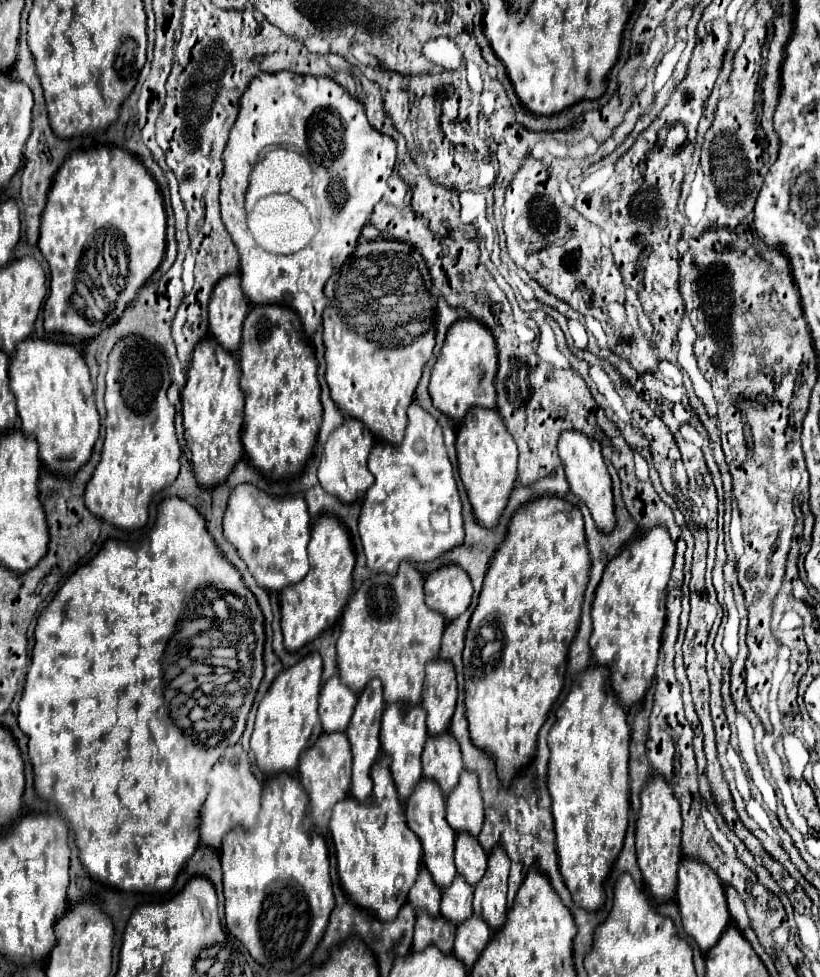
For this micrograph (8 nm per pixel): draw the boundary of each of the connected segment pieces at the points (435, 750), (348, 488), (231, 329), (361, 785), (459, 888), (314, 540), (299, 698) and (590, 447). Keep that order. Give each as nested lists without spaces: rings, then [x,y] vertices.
[[[450,732],[440,736],[428,736],[422,752],[424,776],[438,782],[442,792],[448,796],[458,784],[458,776],[464,770],[462,754],[456,738]]]
[[[346,418],[340,428],[332,430],[328,442],[324,444],[324,452],[318,466],[318,480],[326,492],[332,496],[340,496],[340,500],[360,500],[364,492],[374,484],[374,476],[368,472],[368,454],[374,446],[374,434],[360,422]]]
[[[240,274],[220,278],[212,290],[208,318],[210,334],[226,348],[234,350],[240,344],[244,316],[248,314],[248,298],[240,288]]]
[[[372,680],[358,696],[358,704],[356,704],[356,712],[352,714],[352,720],[346,728],[346,736],[352,744],[352,784],[350,784],[350,794],[356,800],[368,800],[370,792],[372,792],[372,782],[368,782],[368,772],[372,768],[372,764],[376,762],[376,756],[380,756],[380,718],[382,712],[386,708],[384,696],[382,696],[382,684],[380,680]]]
[[[458,874],[454,882],[442,890],[440,914],[448,916],[454,924],[460,924],[460,920],[472,916],[472,892],[474,888],[468,886],[468,882]]]
[[[320,516],[312,526],[310,542],[308,542],[308,558],[310,572],[298,584],[286,586],[280,592],[280,614],[282,614],[282,634],[284,648],[294,652],[302,648],[306,642],[318,638],[326,628],[334,626],[340,614],[344,612],[344,604],[352,592],[352,570],[354,570],[354,552],[348,530],[334,516]]]
[[[310,652],[304,660],[294,664],[292,668],[280,672],[266,692],[264,700],[256,712],[254,734],[250,740],[250,748],[256,756],[256,764],[264,772],[294,772],[300,752],[314,744],[316,736],[322,732],[320,716],[318,716],[318,694],[322,676],[322,658],[318,652]]]
[[[562,432],[560,440],[558,440],[558,452],[560,452],[560,460],[564,464],[564,472],[566,472],[570,492],[574,496],[578,496],[588,506],[596,526],[602,528],[604,532],[610,532],[614,528],[612,480],[610,480],[606,462],[602,458],[600,444],[594,438],[582,434],[582,432]]]

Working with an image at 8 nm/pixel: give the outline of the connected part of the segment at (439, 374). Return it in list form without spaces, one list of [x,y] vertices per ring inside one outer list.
[[[464,318],[448,328],[440,358],[434,364],[432,378],[430,378],[430,396],[434,406],[450,416],[452,420],[460,422],[468,408],[482,406],[494,408],[496,406],[496,390],[494,390],[494,376],[498,370],[498,348],[494,336],[474,318]]]

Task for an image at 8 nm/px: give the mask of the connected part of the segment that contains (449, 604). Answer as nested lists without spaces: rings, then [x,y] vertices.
[[[444,564],[424,582],[426,606],[440,612],[446,620],[460,616],[472,600],[472,584],[468,574],[456,564]]]

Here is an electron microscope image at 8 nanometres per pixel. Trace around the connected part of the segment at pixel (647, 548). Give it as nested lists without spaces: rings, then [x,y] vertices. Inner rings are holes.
[[[652,528],[644,536],[624,544],[608,566],[596,588],[592,604],[592,638],[590,648],[598,664],[608,666],[612,672],[612,688],[618,692],[620,702],[632,708],[644,698],[656,664],[666,622],[666,584],[674,564],[674,544],[666,528]]]

